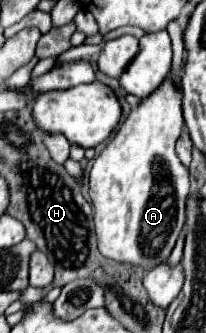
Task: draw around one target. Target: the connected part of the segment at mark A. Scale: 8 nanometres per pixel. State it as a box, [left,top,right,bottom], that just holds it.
[89,75,189,269]

